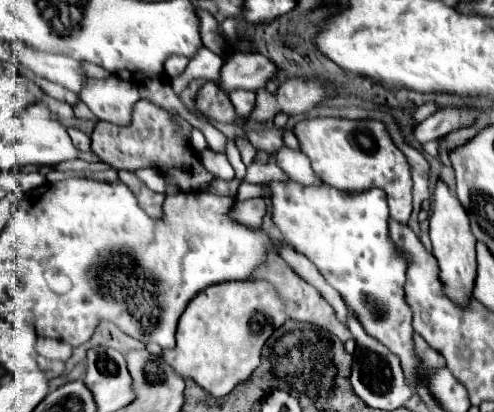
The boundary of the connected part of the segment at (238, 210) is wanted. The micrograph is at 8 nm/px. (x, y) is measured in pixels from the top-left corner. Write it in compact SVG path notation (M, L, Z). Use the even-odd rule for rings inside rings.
M232 198L234 206L230 208L230 218L252 228L252 230L258 230L260 224L262 224L262 216L266 212L266 204L262 198L248 198L248 200L238 200L238 198Z

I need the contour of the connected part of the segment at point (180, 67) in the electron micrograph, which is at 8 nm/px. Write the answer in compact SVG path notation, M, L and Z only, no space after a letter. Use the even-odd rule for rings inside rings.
M171 56L164 64L164 72L170 79L182 74L185 70L189 59L183 56Z

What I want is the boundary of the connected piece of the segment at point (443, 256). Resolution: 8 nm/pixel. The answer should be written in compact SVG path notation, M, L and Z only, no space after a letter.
M442 180L434 186L434 198L432 198L432 214L428 218L430 222L430 240L434 248L434 256L438 258L440 266L440 280L444 280L446 294L456 300L458 304L466 304L470 298L470 292L474 288L476 278L476 238L470 230L470 218L458 200L458 196L452 192L448 184Z

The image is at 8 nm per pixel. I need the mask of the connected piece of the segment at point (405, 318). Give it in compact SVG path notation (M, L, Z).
M294 180L286 182L270 182L270 202L272 202L272 222L278 226L286 242L290 242L298 252L306 254L308 260L318 268L324 280L340 292L346 306L354 314L354 318L364 326L364 330L382 342L392 354L400 358L400 366L404 370L406 380L414 388L420 378L418 356L414 350L414 328L412 328L412 308L406 302L404 282L406 270L410 266L408 258L402 254L402 248L388 236L388 198L380 188L370 188L358 194L348 196L346 192L320 182L318 186L304 186Z

